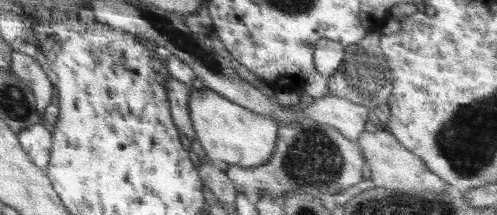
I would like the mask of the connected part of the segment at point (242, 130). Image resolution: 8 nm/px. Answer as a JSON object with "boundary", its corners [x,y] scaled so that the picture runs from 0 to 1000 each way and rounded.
{"boundary":[[[414,405],[386,414],[376,502],[396,656],[402,656],[419,735],[487,777],[525,772],[547,740],[559,619],[559,563],[547,540],[535,553],[527,530],[503,516]]]}

